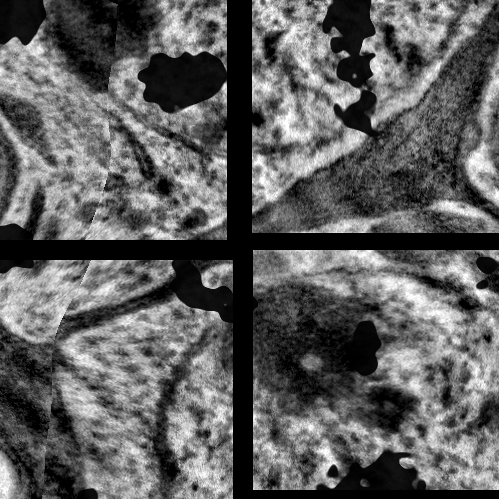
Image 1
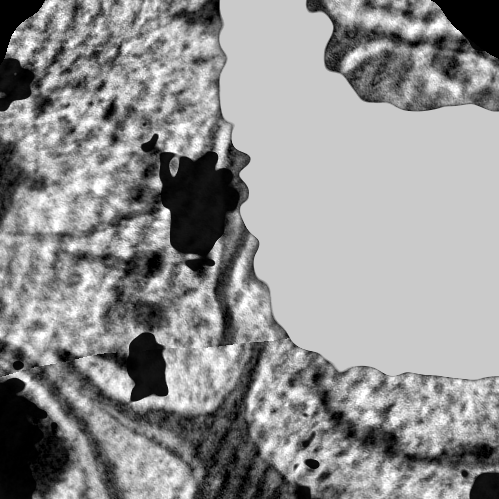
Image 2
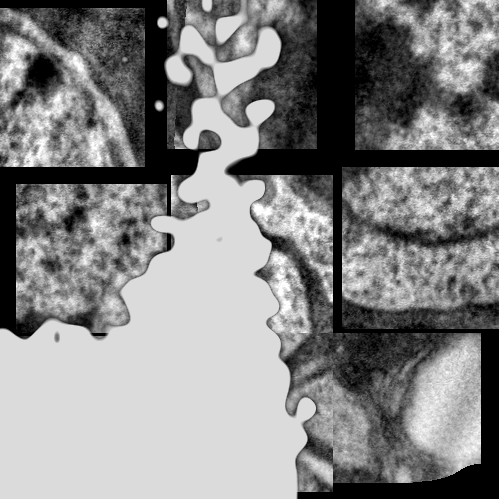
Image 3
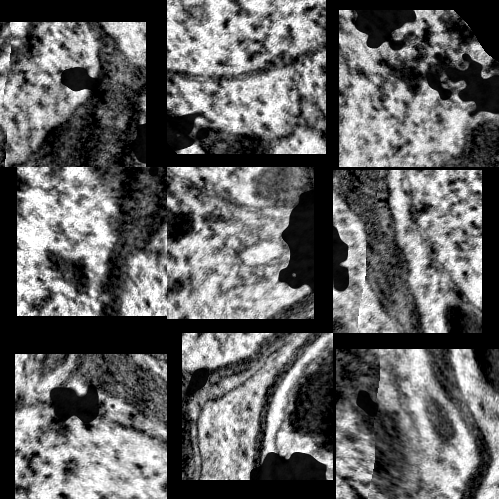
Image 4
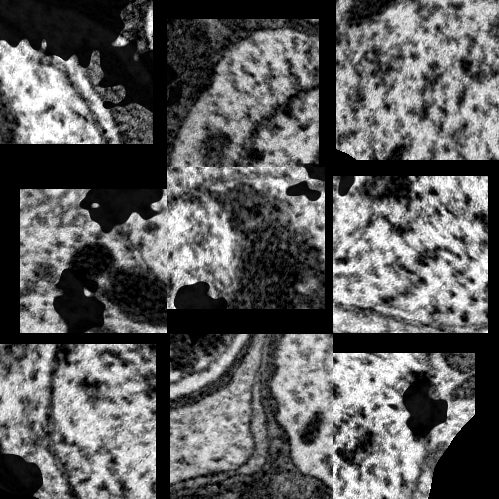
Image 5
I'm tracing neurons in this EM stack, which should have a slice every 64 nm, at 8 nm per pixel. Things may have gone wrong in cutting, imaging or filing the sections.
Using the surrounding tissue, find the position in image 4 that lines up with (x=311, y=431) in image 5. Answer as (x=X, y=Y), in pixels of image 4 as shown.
(x=197, y=339)

